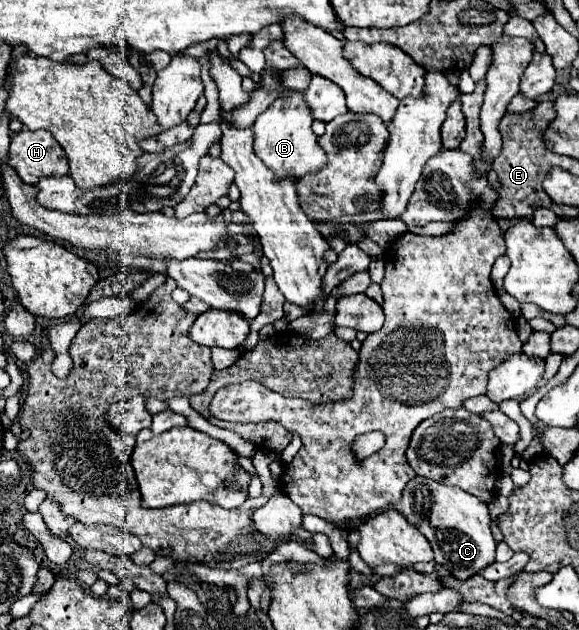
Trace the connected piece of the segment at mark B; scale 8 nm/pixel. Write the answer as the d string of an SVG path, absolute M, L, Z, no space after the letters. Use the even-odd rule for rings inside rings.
M268 70L262 74L260 84L268 92L280 92L280 96L260 114L252 126L254 130L254 152L256 156L274 170L276 176L296 176L318 172L326 164L324 150L318 144L318 136L312 132L312 112L304 104L304 92L290 92L280 84L280 70Z

